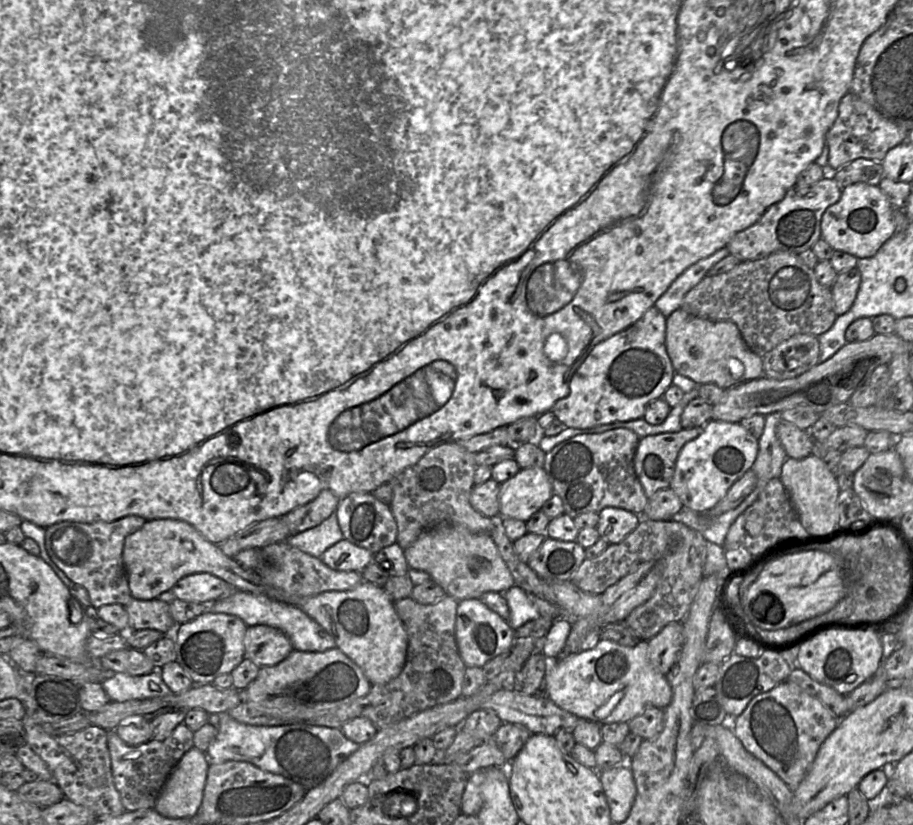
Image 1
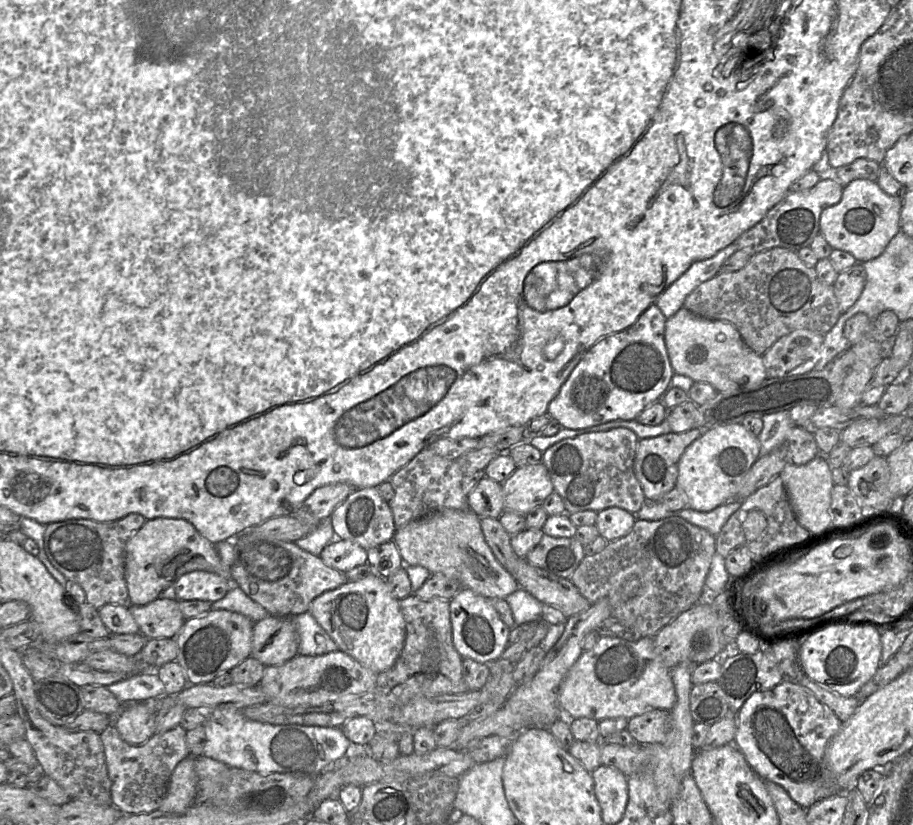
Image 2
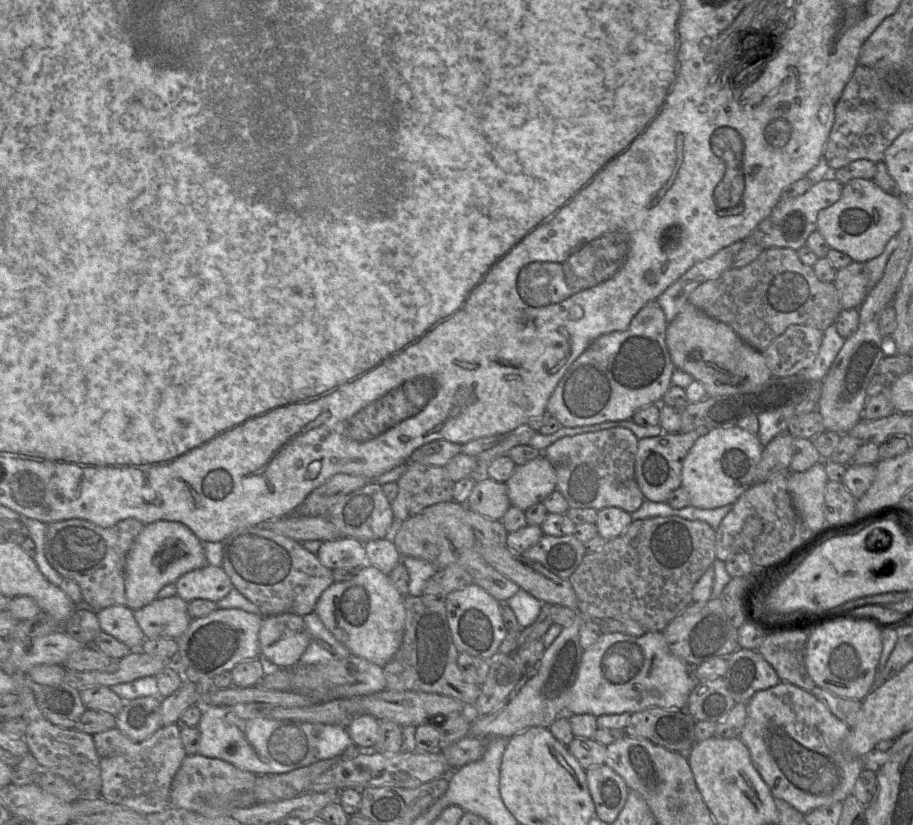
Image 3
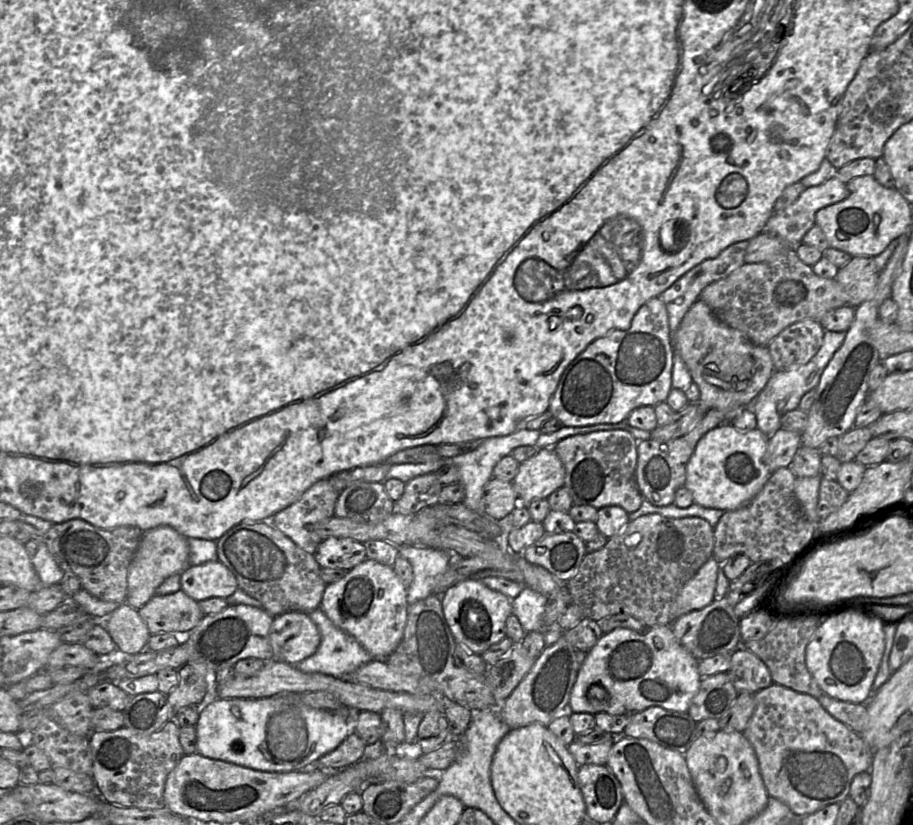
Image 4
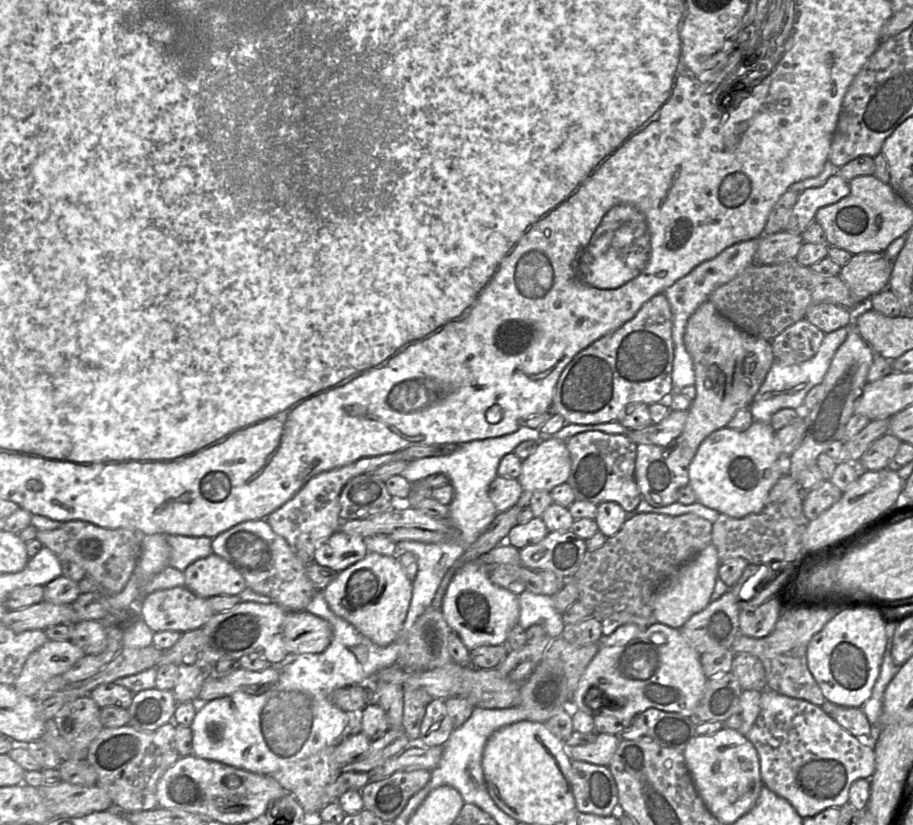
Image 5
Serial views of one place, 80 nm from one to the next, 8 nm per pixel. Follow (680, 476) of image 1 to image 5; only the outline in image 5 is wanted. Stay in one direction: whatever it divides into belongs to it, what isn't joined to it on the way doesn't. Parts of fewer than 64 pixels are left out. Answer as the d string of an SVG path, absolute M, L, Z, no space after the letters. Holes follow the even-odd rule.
M754 421L745 431L723 427L712 432L698 447L688 468L689 486L702 505L733 518L742 518L762 510L772 487L786 471L786 458L779 452L776 432L769 424Z

